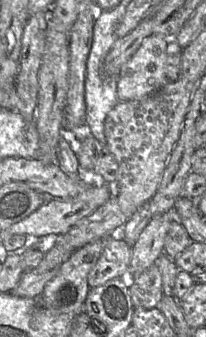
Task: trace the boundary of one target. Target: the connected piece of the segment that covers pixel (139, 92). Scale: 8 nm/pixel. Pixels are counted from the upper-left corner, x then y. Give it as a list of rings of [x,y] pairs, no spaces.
[[[154,34],[146,38],[115,80],[119,101],[142,99],[166,85],[169,38]]]

